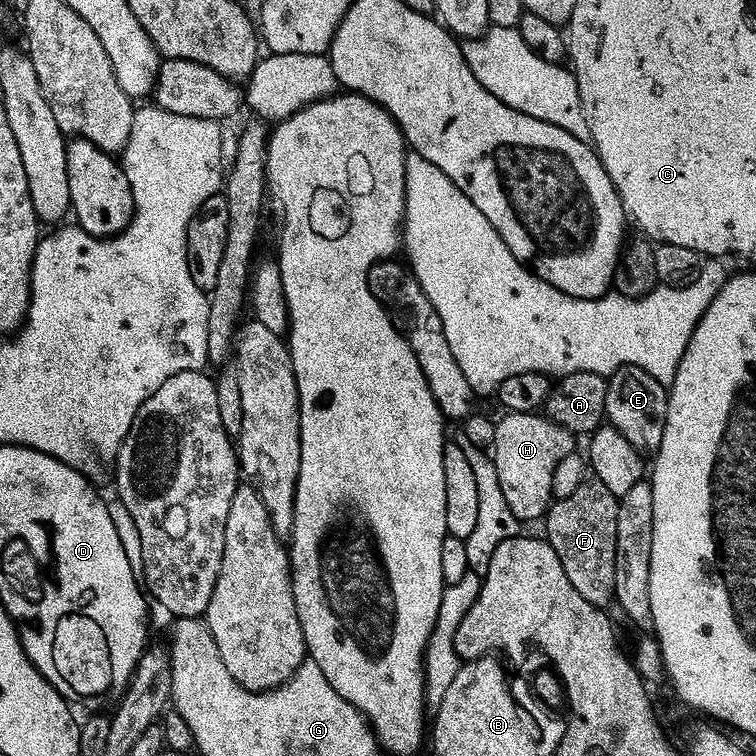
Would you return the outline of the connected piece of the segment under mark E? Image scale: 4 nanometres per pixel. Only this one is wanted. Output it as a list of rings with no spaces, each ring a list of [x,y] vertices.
[[[633,364],[614,370],[607,377],[606,410],[607,423],[630,442],[642,454],[655,454],[662,446],[662,430],[666,430],[666,410],[668,409],[668,388],[659,384],[646,370]]]

